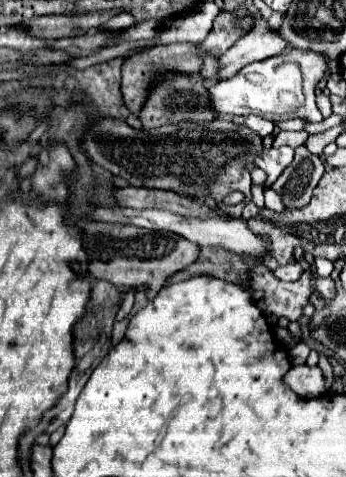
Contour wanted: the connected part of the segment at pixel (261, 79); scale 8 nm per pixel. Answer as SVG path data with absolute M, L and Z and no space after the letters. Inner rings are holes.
M291 49L285 55L275 55L269 57L261 63L251 63L243 67L235 77L217 81L209 87L209 107L215 111L215 117L221 115L259 115L269 121L279 121L279 119L293 119L293 117L303 117L307 121L323 121L323 115L319 113L315 105L315 87L321 77L327 73L327 63L325 57L313 51L299 51ZM285 63L297 65L301 77L279 77L283 75L281 71L275 73Z

